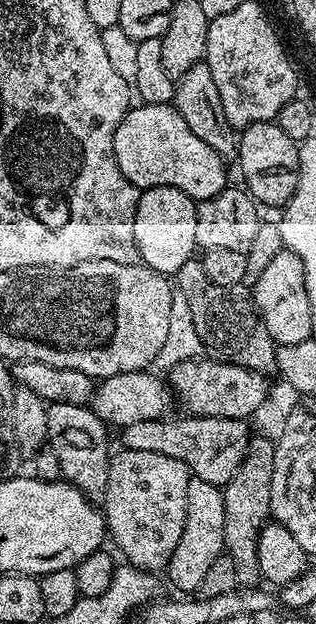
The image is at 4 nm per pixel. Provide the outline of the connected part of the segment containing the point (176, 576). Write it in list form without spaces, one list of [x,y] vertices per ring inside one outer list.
[[[190,477],[187,484],[187,508],[183,536],[179,536],[179,544],[171,556],[167,567],[167,575],[173,581],[174,591],[197,592],[203,584],[203,576],[207,576],[211,564],[223,553],[225,537],[223,536],[223,490],[215,484],[207,484],[207,480]]]

